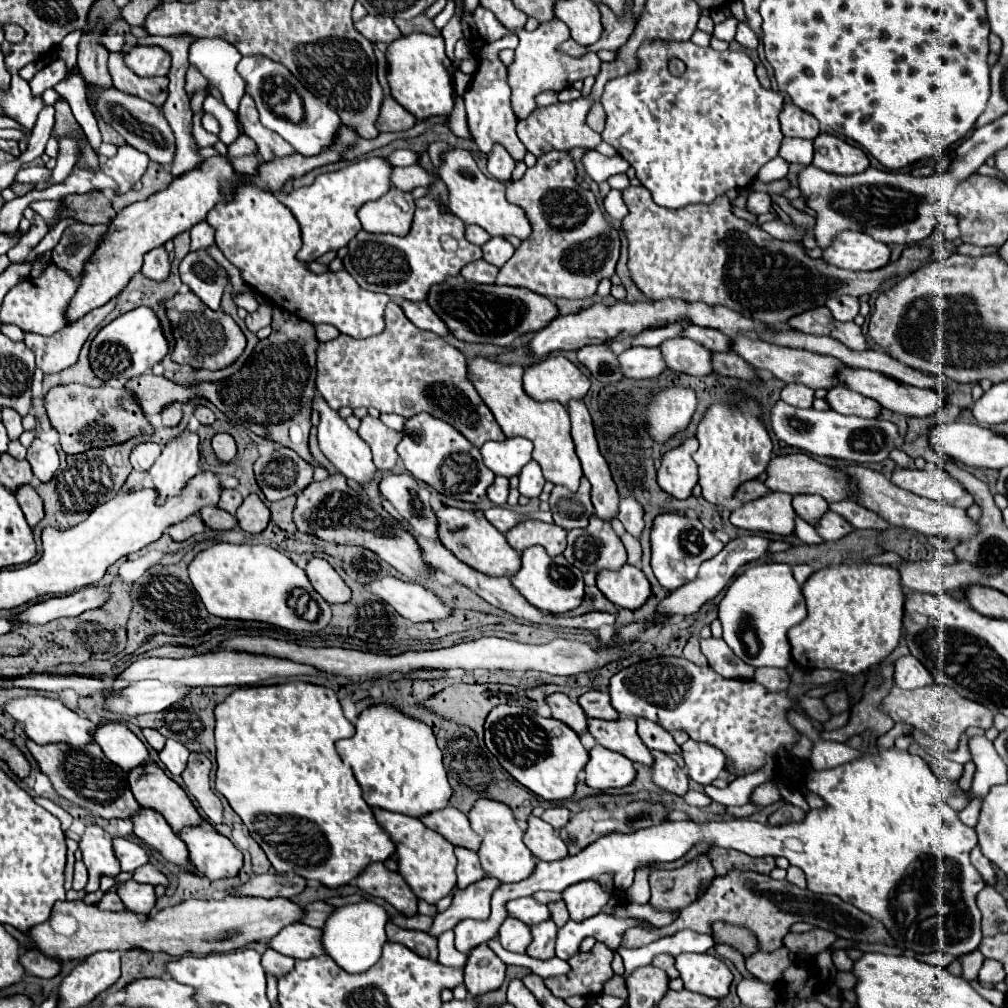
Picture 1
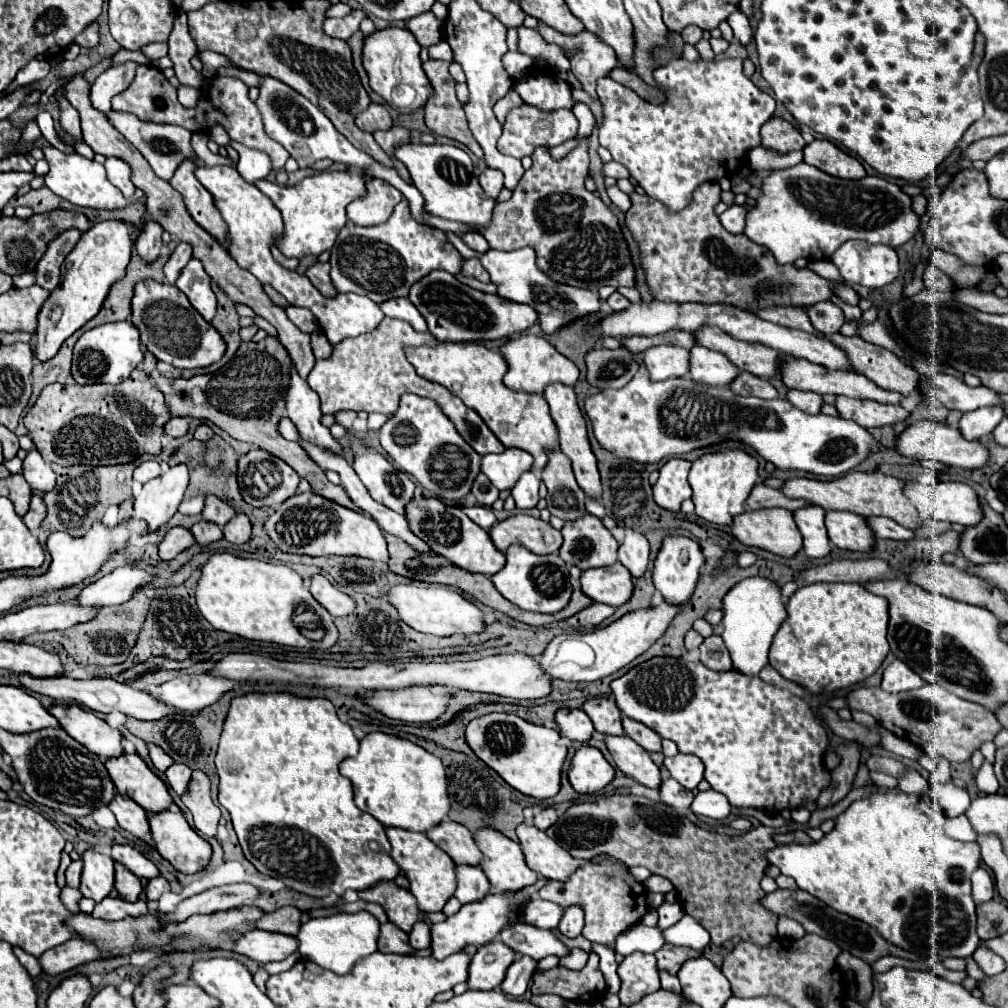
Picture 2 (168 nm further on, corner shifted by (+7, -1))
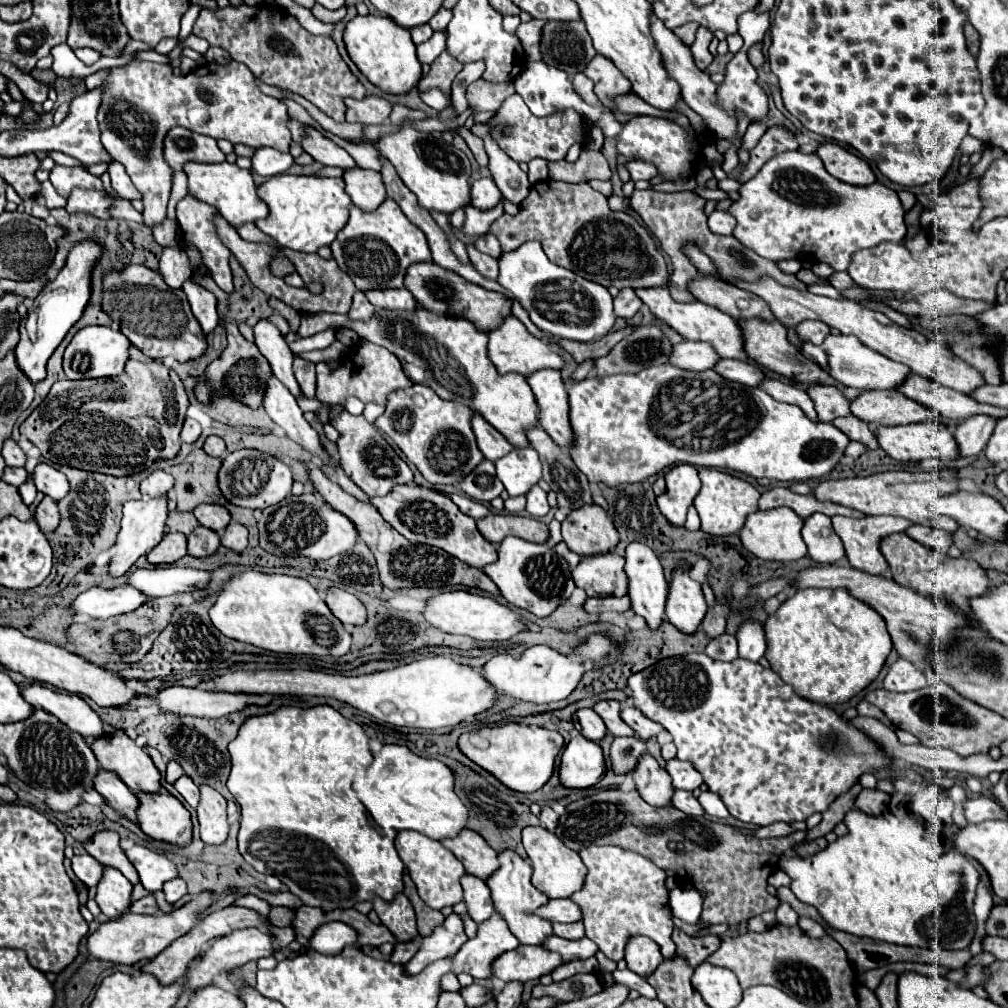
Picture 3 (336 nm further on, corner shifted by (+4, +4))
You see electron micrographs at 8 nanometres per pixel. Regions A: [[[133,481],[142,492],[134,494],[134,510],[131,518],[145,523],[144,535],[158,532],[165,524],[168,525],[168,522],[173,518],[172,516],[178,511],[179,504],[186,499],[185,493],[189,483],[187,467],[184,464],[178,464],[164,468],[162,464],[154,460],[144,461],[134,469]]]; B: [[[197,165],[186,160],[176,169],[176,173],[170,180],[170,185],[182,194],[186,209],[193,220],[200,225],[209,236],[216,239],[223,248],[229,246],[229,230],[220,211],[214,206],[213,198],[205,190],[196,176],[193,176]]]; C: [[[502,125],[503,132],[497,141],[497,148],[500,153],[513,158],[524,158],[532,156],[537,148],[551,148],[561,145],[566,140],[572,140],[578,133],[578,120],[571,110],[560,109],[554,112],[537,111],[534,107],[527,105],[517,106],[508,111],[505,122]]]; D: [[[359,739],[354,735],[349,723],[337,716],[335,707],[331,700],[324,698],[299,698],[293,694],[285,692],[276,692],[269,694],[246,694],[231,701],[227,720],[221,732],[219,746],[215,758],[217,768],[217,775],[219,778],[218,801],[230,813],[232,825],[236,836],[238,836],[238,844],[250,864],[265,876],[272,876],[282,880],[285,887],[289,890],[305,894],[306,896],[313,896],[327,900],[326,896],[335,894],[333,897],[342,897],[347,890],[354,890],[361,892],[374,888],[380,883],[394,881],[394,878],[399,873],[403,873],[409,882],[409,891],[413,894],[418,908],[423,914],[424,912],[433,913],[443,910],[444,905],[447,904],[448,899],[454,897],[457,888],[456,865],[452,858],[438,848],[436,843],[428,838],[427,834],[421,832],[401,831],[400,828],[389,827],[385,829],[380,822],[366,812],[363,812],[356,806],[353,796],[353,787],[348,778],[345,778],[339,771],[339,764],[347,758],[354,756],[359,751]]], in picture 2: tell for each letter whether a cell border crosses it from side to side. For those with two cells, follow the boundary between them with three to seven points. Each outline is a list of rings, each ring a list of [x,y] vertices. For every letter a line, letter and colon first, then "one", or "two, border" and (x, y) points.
A: two, border (164, 468), (158, 476), (139, 486)
B: one
C: one
D: two, border (386, 829), (385, 833), (390, 844), (389, 855), (401, 872)

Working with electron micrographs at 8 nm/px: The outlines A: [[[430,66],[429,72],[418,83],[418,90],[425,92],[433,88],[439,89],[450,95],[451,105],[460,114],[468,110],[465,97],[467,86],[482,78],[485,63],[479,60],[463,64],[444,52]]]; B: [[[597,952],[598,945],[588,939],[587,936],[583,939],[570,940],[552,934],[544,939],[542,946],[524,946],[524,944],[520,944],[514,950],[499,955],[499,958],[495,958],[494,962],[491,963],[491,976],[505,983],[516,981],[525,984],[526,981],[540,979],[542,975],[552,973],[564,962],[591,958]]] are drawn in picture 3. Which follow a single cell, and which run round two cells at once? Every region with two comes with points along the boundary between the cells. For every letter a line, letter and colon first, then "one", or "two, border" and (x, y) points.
A: two, border (464, 64), (452, 80), (450, 95)
B: two, border (542, 946), (557, 953), (563, 962)

